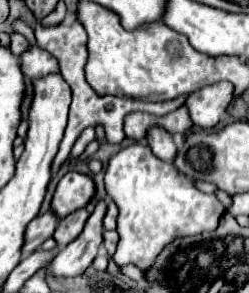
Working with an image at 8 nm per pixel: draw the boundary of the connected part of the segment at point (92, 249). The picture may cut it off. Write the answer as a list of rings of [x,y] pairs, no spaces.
[[[101,201],[97,203],[95,211],[87,219],[85,229],[81,235],[71,241],[67,247],[61,247],[59,253],[51,261],[51,273],[57,277],[77,277],[81,275],[99,253],[99,245],[103,241],[103,217],[107,205]]]

